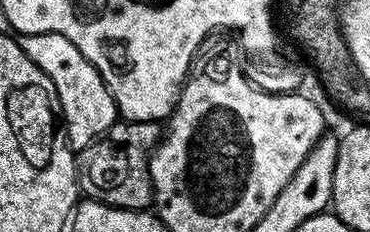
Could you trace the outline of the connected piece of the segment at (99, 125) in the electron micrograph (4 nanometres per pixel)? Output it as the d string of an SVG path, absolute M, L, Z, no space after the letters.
M20 34L17 41L19 47L29 56L29 60L33 60L33 64L37 64L37 68L41 68L41 72L45 72L45 76L49 76L49 80L53 80L55 95L63 113L67 145L71 147L72 151L84 150L86 146L102 138L110 126L115 125L120 117L120 112L115 107L113 96L109 92L105 80L101 80L101 72L97 72L97 68L93 68L93 64L89 64L89 60L85 60L85 56L81 56L81 48L77 48L77 44L73 44L73 40L65 40L63 34Z

